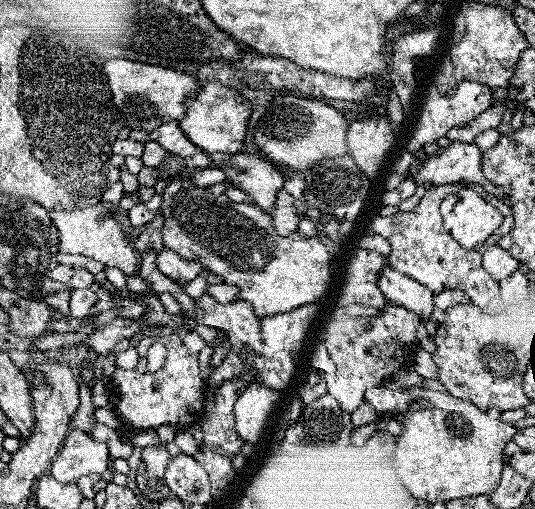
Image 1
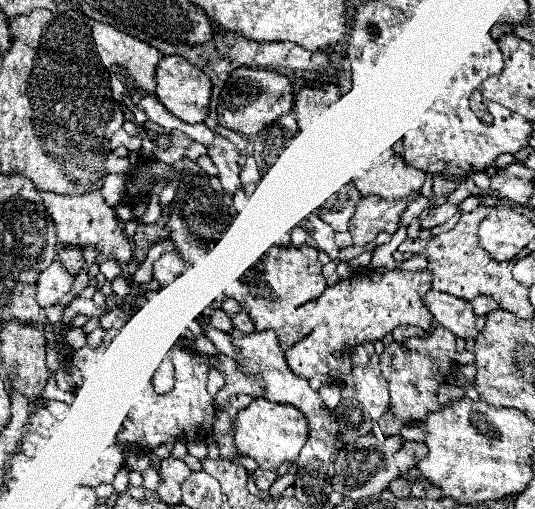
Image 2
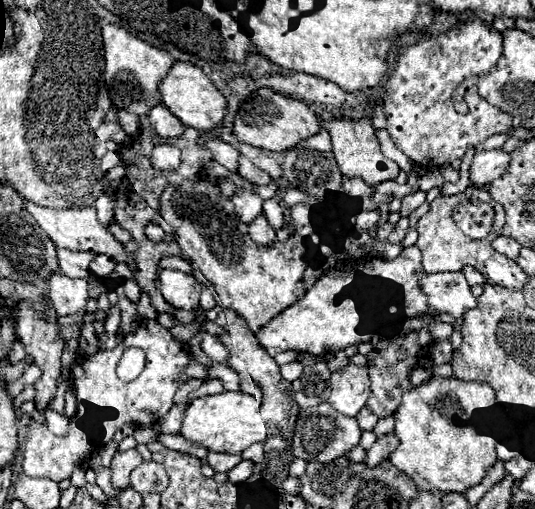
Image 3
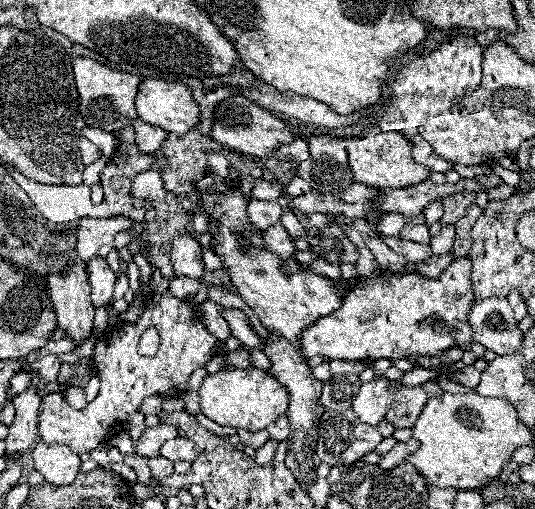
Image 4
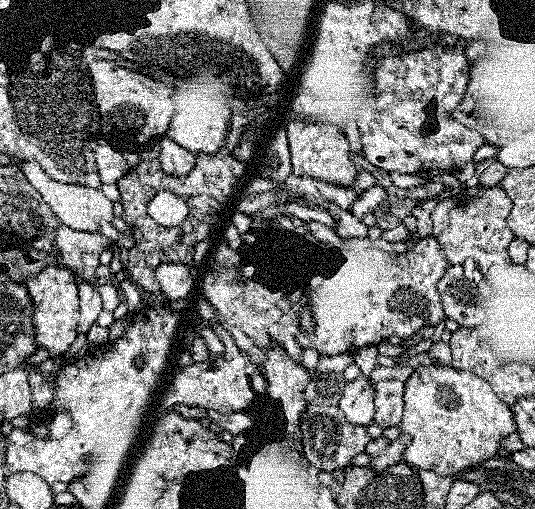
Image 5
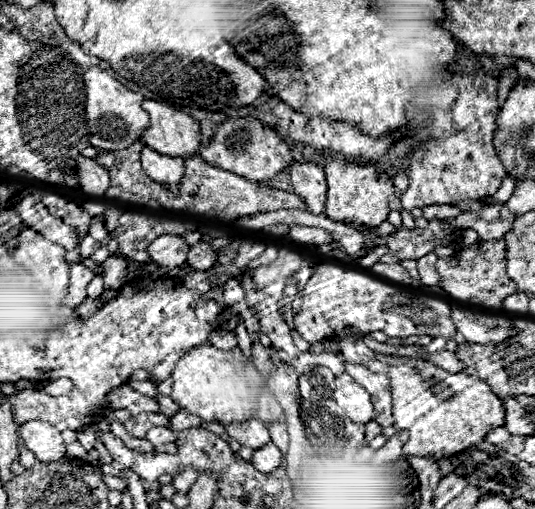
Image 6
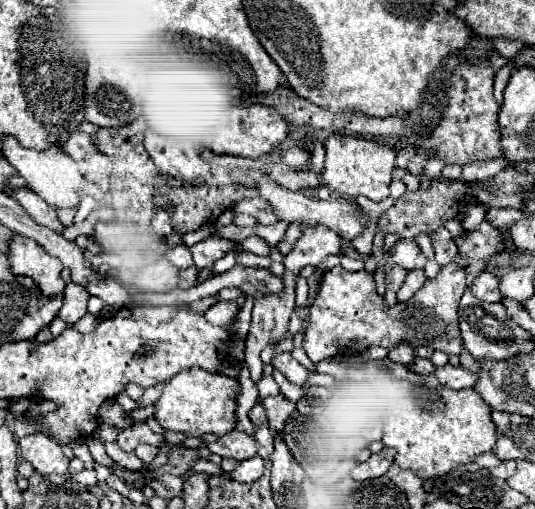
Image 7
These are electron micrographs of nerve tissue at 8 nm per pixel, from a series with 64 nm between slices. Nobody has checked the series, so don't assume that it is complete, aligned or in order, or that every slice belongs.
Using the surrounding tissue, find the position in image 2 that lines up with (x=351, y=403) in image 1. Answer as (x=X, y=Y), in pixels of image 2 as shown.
(x=378, y=410)

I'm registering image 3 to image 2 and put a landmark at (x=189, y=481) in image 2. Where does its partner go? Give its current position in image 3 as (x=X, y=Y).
(x=138, y=470)

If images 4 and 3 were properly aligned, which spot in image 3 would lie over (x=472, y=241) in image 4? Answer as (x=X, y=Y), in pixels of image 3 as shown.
(x=424, y=230)

